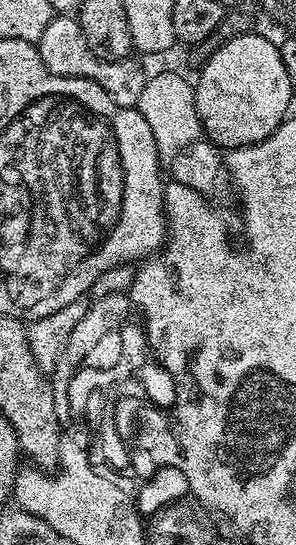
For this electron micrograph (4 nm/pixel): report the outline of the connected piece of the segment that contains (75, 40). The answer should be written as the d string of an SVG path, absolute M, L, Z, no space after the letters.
M52 17L50 24L41 32L37 45L41 60L45 68L49 68L49 72L62 78L88 78L101 88L105 88L105 92L109 92L109 96L117 105L138 107L141 88L145 88L148 75L143 74L142 68L135 60L106 62L93 56L93 52L89 52L85 44L85 36L81 36L81 28L74 17Z

